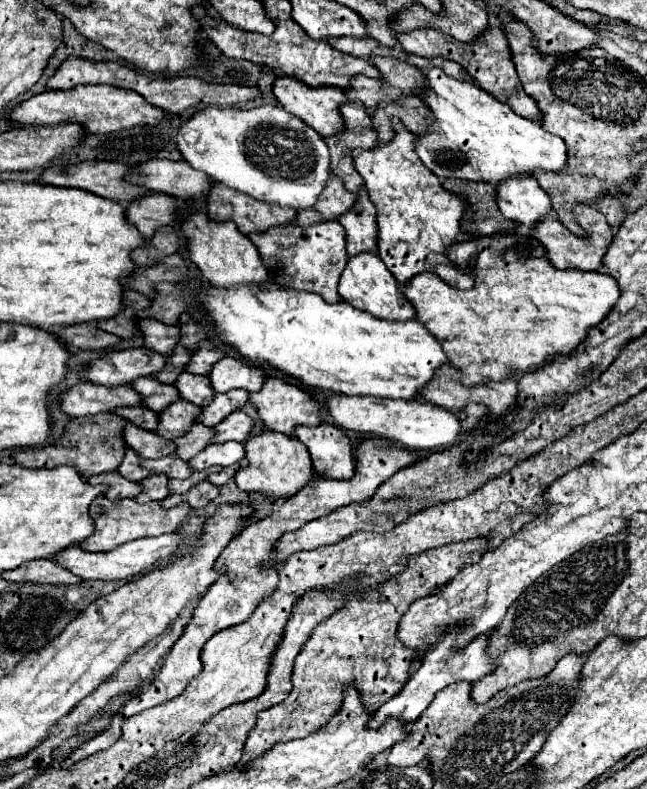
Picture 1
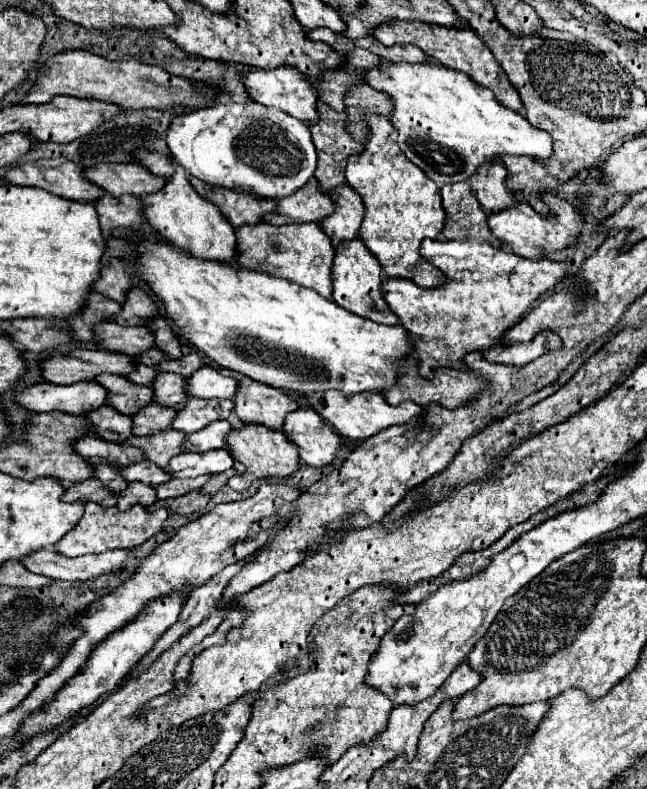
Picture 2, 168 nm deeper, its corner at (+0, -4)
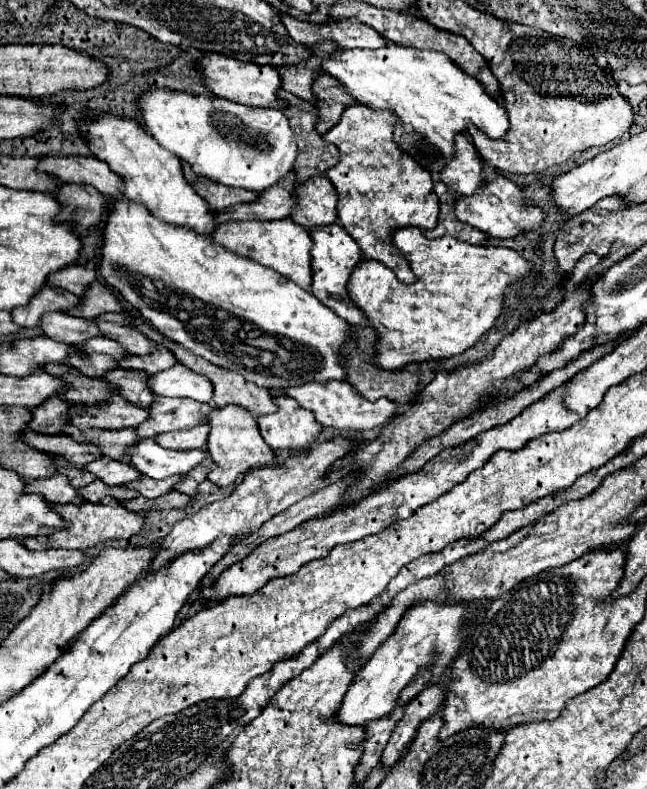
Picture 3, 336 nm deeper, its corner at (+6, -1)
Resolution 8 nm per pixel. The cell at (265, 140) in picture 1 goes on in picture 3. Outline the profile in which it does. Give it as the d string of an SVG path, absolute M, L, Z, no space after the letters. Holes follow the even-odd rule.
M152 87L140 97L140 113L144 115L146 129L156 137L156 141L164 149L172 151L182 161L188 161L196 175L216 179L216 183L228 187L240 187L260 193L270 185L278 183L288 171L292 171L294 159L298 155L288 119L278 109L246 107L228 99L208 99L208 97L196 97L192 93Z

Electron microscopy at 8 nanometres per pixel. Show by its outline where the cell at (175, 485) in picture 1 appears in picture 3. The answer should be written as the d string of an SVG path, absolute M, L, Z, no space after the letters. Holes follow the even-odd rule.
M176 475L176 477L168 477L168 479L162 479L162 481L148 479L148 477L140 477L140 479L136 479L136 481L126 483L124 487L138 491L138 493L140 493L142 497L146 497L146 499L156 499L156 497L162 497L162 495L166 495L168 491L172 491L172 485L178 483L180 479L182 479L180 475Z

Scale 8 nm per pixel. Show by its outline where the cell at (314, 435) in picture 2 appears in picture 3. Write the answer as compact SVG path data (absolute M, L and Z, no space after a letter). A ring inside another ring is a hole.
M286 395L274 397L278 411L272 415L262 415L256 419L264 441L272 449L302 451L310 447L322 431L310 411L300 409L298 403Z

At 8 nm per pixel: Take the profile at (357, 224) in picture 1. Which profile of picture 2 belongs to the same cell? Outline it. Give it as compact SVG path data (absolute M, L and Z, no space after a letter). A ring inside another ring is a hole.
M342 184L336 190L330 190L328 194L332 196L338 208L330 216L326 216L320 226L330 236L334 246L356 240L360 234L362 218L364 218L364 202L360 194L352 190L348 184Z

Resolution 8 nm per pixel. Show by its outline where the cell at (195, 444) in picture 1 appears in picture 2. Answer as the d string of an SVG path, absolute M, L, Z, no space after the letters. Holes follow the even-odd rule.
M170 428L166 432L156 432L156 436L132 436L126 444L140 446L146 452L148 460L158 464L160 468L166 468L174 456L184 452L184 438L186 436L180 430Z

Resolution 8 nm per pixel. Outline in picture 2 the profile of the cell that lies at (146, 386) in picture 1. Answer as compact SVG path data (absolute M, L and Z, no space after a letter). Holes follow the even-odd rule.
M100 376L96 378L96 382L100 382L102 386L106 386L106 390L110 390L108 404L126 416L134 416L138 414L138 410L154 402L152 388L134 384L124 376Z

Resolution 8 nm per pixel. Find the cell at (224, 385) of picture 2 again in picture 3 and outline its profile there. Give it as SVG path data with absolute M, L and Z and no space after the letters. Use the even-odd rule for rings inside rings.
M174 365L148 377L148 387L164 397L188 397L200 403L212 401L212 383L184 365Z

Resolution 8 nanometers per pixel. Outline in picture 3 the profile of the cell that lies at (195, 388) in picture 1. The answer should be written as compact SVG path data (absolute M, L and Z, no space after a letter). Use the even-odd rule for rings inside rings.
M116 369L116 371L108 371L108 375L104 375L104 381L110 387L114 387L118 391L118 395L128 399L132 405L148 409L154 399L154 393L146 385L146 381L148 381L146 373Z

